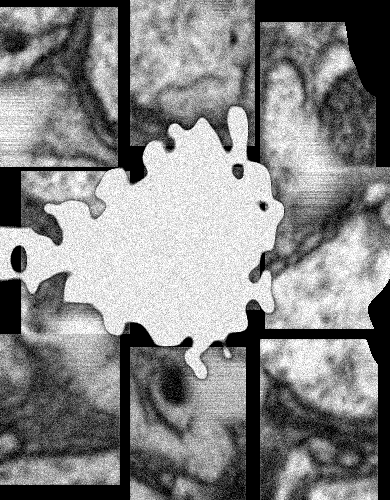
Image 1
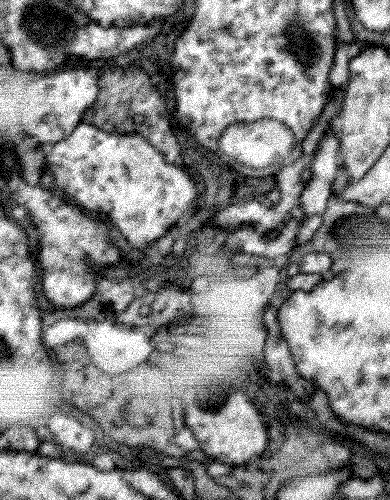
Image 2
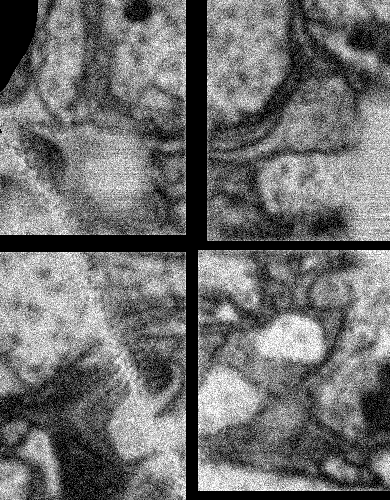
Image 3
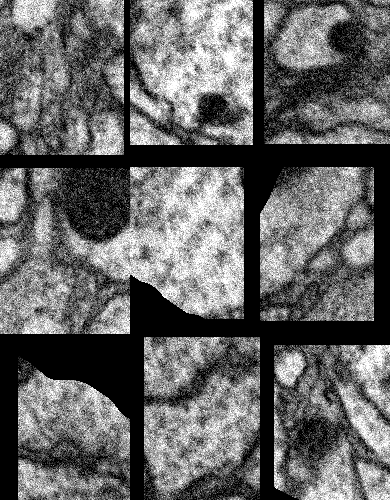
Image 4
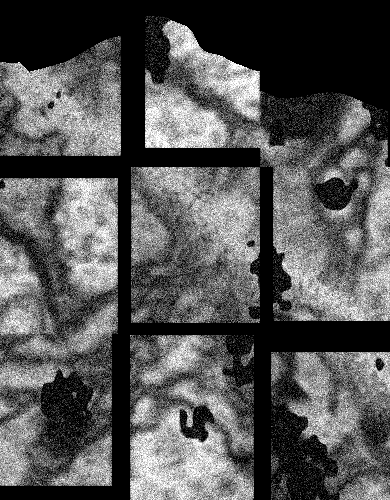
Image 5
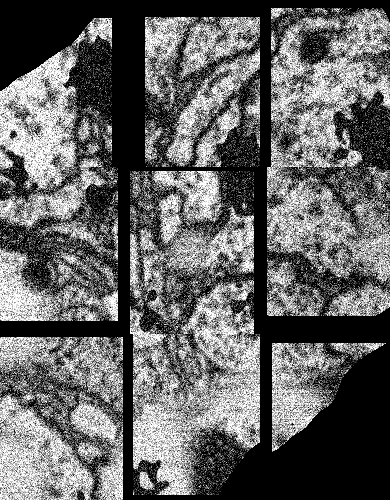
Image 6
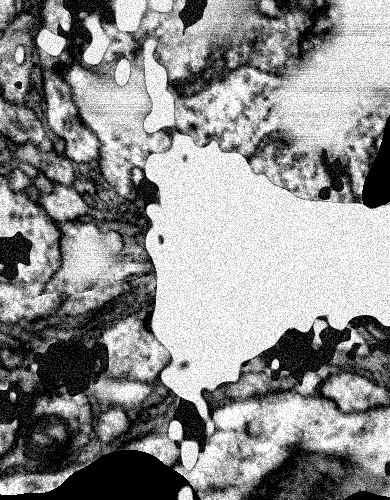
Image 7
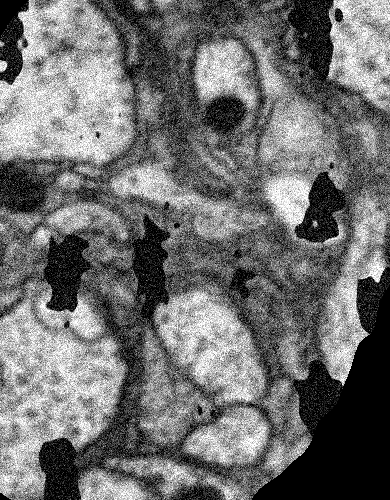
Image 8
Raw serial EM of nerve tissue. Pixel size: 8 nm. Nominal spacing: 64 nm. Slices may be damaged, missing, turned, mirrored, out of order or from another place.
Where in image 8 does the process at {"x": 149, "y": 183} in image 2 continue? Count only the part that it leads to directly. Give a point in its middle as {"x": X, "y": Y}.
{"x": 202, "y": 330}

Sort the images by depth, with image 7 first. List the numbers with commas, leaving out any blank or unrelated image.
7, 6, 4, 5, 2, 8, 1, 3

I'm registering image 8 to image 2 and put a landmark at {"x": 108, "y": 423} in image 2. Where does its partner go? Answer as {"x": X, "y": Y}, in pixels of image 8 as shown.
{"x": 330, "y": 132}

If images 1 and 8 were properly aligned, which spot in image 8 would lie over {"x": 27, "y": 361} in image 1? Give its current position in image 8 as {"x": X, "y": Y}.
{"x": 352, "y": 208}

